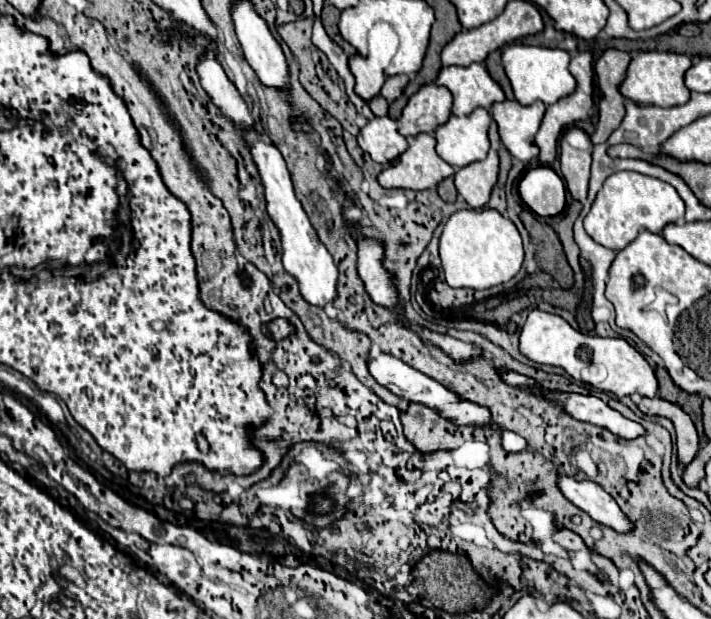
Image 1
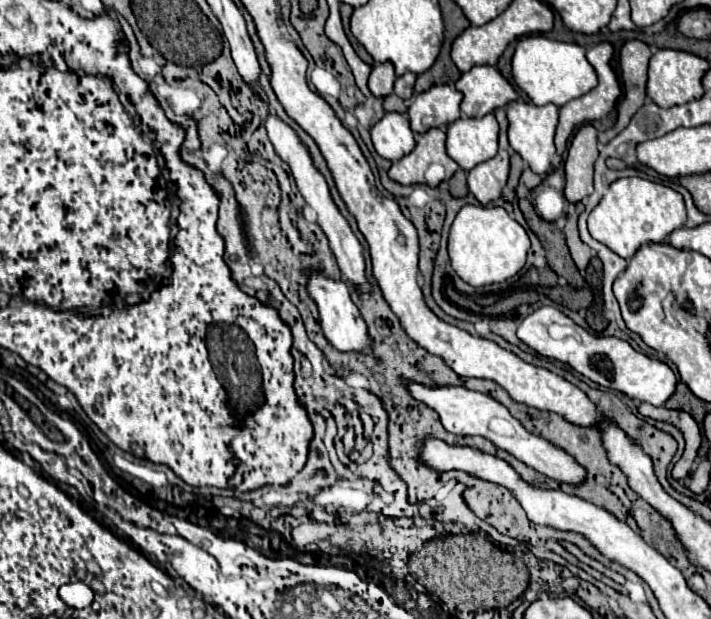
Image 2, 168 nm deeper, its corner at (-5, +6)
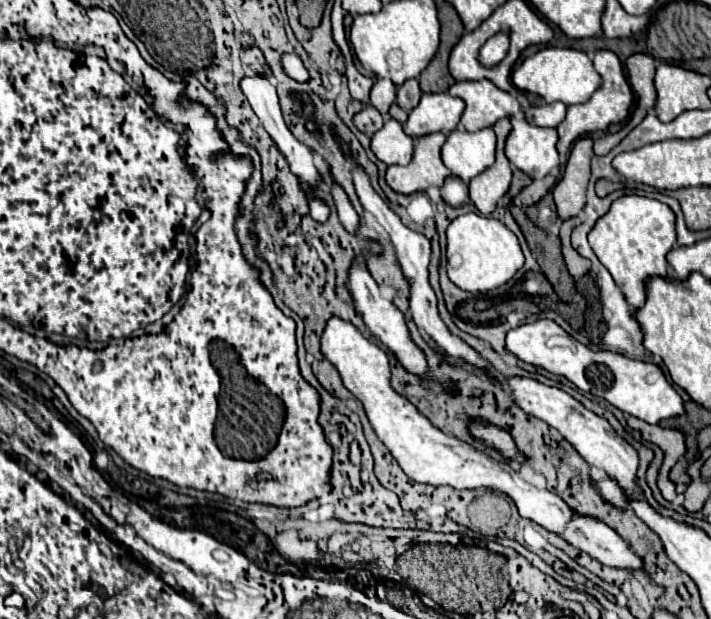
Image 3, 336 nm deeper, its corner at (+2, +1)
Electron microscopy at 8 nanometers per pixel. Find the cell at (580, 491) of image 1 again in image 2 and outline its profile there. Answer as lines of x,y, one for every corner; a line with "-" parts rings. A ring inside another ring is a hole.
406,380
406,390
410,390
412,398
416,398
418,402
436,410
442,420
442,426
448,432
460,434
460,436
484,436
490,442
494,442
498,448
510,452
512,456
516,456
530,468
538,470
540,474
544,474
556,482
564,482
570,486
582,486
582,478
586,478
586,470
582,470
582,466
578,466
578,462
574,458
570,458
570,454
566,454
562,448
550,444
542,436
528,432
508,412
508,408
502,406
500,402
496,402
494,398
490,398
482,392
468,390
466,386
434,386
434,384
428,386
428,384
414,382
414,380

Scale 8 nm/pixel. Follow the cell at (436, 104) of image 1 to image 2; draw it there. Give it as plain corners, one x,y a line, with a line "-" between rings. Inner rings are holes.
436,84
426,92
414,96
408,116
412,132
426,132
430,128
444,128
460,118
462,94
452,84

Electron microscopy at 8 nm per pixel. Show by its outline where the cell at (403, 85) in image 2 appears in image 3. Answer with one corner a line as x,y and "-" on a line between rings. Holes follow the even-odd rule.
409,79
407,83
397,87
397,105
405,111
411,111
417,107
419,99
421,99
421,89
419,89
419,81
417,79

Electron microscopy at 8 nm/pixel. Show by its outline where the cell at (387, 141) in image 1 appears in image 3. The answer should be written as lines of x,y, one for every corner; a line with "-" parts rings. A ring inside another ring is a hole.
387,119
371,139
371,149
387,165
407,165
413,155
413,141
405,135
403,127
395,119

